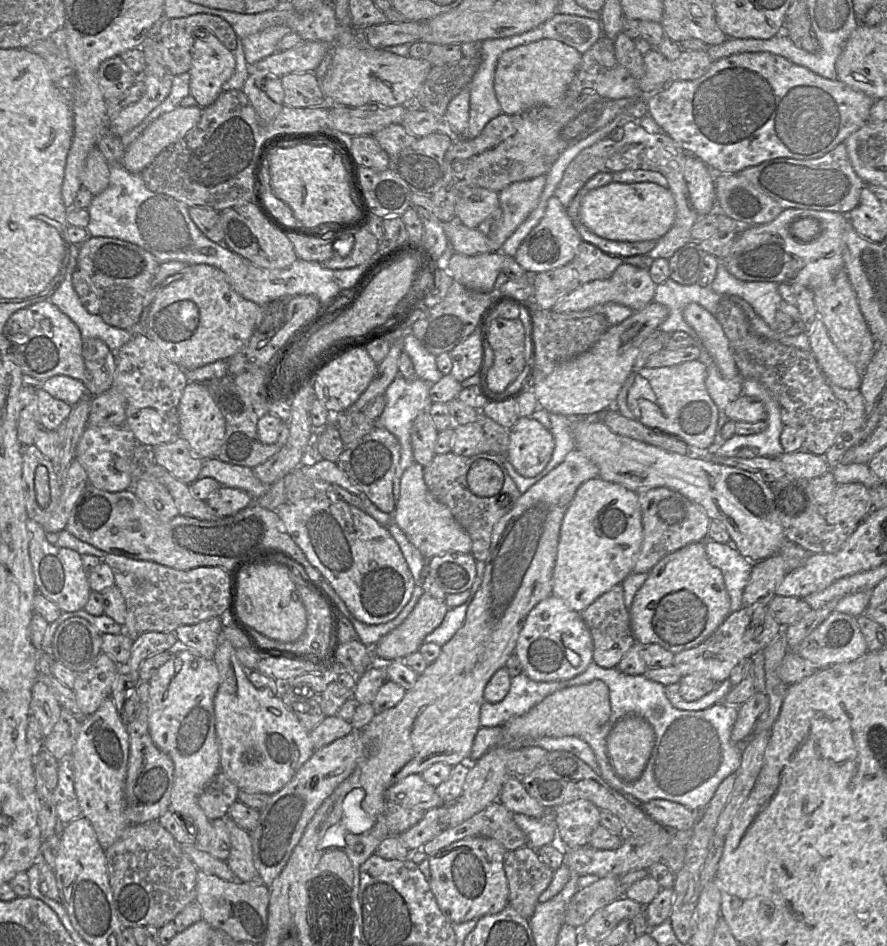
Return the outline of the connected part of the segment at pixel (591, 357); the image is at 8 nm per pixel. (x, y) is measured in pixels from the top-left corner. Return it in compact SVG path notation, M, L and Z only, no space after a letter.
M652 301L619 324L609 328L586 352L558 364L546 378L531 388L539 406L551 413L584 416L602 413L615 403L625 380L634 369L642 342L660 327L669 309Z

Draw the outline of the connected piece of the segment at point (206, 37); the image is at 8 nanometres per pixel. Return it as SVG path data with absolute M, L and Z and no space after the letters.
M208 29L195 31L192 48L190 95L201 108L213 104L222 92L223 85L235 72L234 52L228 50Z

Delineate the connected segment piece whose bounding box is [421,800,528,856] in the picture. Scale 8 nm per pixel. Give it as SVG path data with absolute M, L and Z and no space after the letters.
M499 800L495 801L462 823L443 830L438 835L424 843L421 850L428 856L432 852L448 846L457 840L474 836L492 838L501 843L508 851L521 848L527 845L528 840L525 833L514 821L513 816L514 813L506 808Z

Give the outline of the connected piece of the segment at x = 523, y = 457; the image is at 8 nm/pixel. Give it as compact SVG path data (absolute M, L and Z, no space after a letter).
M530 416L520 417L510 429L506 458L521 476L532 478L544 470L554 448L550 430Z

